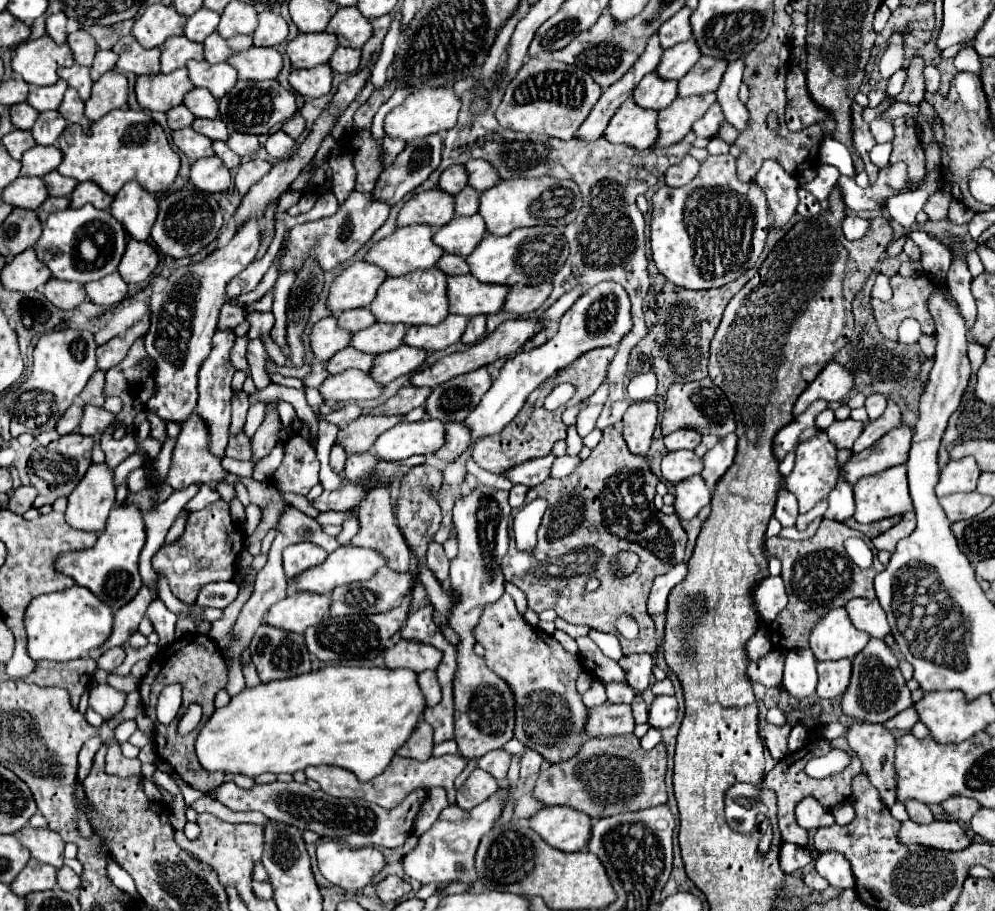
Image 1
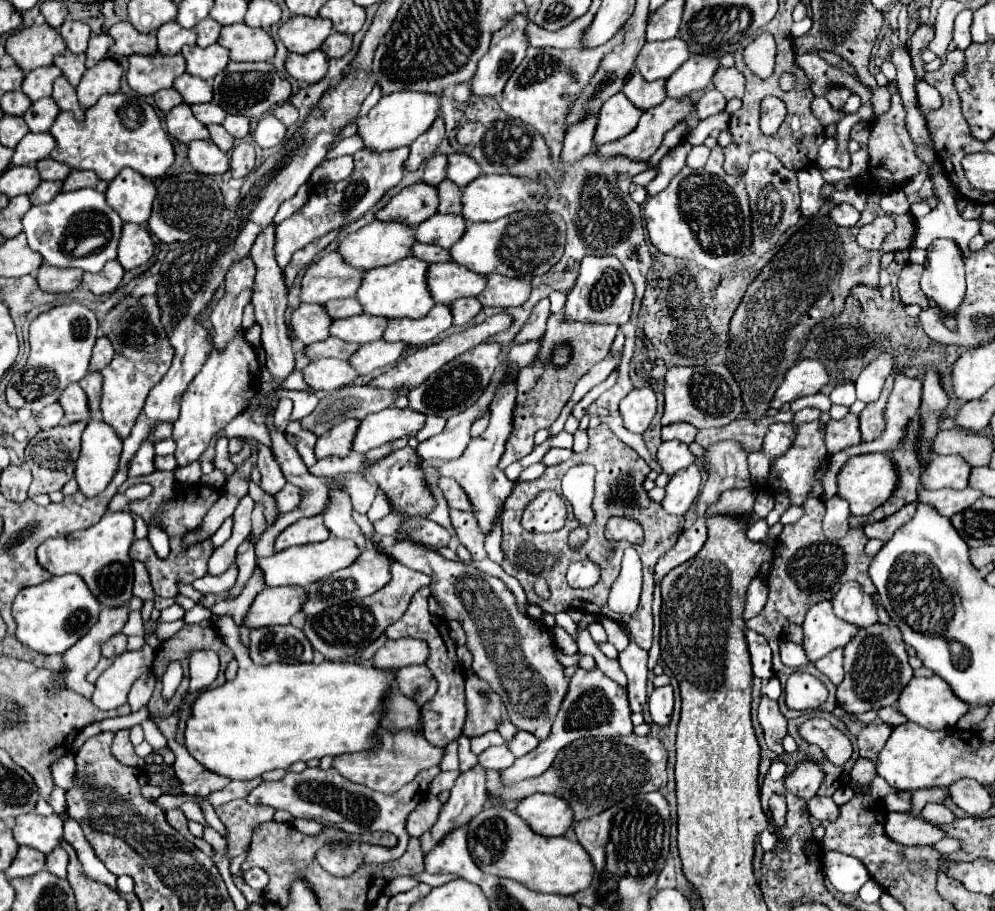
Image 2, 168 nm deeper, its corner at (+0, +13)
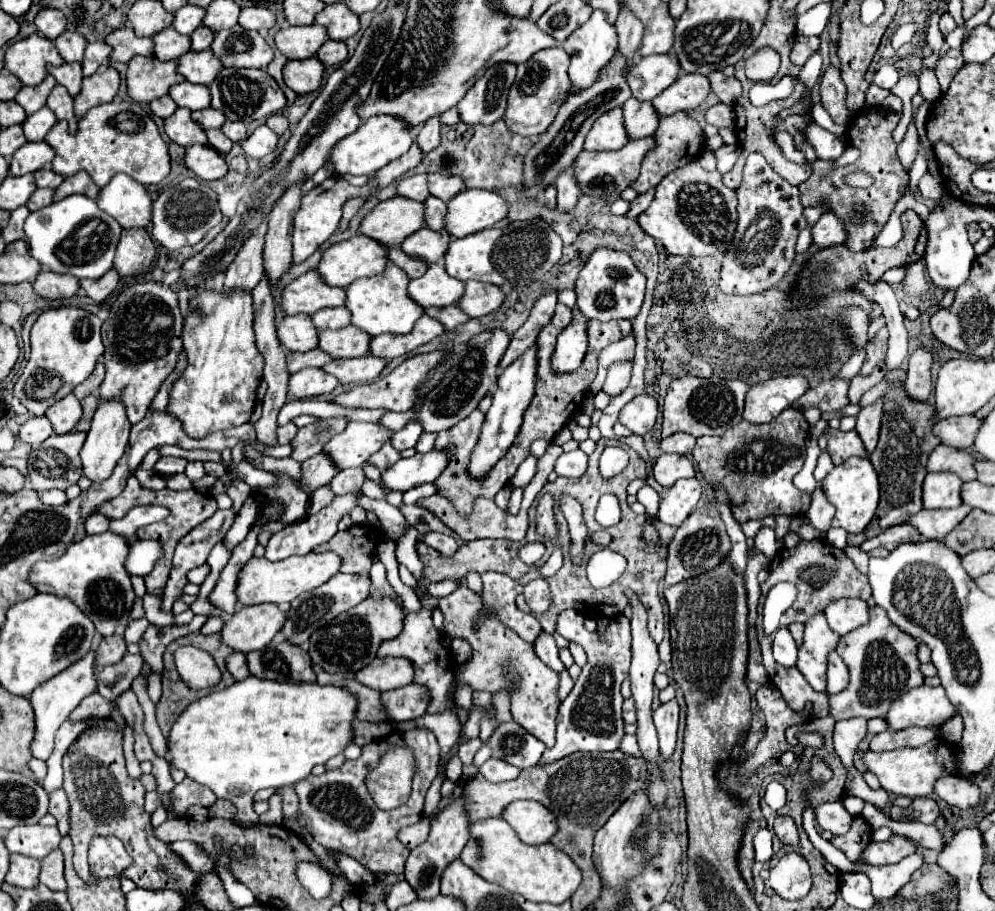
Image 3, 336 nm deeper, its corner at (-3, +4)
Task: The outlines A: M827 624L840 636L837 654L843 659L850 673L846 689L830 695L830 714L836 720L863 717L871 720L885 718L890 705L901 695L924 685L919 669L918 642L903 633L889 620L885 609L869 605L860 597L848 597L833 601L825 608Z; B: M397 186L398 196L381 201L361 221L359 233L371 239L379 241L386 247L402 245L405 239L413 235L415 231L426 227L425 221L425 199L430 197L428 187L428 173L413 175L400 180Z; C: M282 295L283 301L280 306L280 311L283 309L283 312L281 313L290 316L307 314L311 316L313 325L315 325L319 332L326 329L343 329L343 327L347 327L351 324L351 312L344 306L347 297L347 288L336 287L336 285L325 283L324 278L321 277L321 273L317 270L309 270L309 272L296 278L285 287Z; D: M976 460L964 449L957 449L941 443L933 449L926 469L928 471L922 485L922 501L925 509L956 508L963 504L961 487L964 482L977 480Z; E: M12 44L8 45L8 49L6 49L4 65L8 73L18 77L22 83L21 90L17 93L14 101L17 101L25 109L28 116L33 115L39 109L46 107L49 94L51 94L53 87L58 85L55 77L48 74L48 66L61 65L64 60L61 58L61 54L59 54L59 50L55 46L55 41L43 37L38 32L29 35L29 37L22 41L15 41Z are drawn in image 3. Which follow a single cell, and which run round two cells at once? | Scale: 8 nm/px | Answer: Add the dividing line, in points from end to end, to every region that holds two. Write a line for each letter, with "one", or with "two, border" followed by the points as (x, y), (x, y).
A: two, border (870, 608), (868, 620), (865, 624), (860, 624), (840, 636)
B: two, border (398, 195), (401, 194), (423, 202)
C: two, border (343, 306), (320, 308), (311, 316)
D: two, border (928, 472), (948, 470), (964, 481)
E: two, border (48, 74), (41, 82), (22, 86)

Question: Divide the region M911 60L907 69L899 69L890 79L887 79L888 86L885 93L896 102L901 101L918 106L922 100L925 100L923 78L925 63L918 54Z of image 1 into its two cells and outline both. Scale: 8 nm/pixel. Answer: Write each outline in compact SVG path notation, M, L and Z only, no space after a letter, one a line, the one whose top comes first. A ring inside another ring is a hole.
M918 54L911 60L910 66L907 67L907 79L902 91L898 96L893 97L893 100L918 106L921 104L922 100L925 100L925 85L923 78L925 63Z
M899 69L890 79L887 79L888 86L885 93L892 98L898 96L902 91L906 79L907 69Z

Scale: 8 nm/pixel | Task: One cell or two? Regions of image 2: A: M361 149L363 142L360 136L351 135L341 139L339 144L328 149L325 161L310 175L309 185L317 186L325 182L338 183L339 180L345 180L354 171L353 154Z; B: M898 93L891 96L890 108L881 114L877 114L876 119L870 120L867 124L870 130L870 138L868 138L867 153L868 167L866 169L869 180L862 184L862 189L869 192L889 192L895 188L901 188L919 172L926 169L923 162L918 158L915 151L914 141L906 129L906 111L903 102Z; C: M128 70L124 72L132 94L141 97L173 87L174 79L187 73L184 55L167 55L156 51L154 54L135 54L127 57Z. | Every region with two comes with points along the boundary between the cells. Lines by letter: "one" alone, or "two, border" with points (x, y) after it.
A: two, border (352, 155), (340, 154), (333, 158), (325, 159)
B: one
C: one

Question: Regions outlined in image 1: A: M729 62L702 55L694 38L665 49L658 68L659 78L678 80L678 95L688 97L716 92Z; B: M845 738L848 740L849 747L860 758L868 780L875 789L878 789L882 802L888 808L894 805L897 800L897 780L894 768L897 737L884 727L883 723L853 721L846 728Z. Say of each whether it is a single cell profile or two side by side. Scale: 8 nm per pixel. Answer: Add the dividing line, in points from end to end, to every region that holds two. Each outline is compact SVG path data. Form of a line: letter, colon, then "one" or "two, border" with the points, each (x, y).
A: two, border (701, 54), (685, 75), (678, 80)
B: one

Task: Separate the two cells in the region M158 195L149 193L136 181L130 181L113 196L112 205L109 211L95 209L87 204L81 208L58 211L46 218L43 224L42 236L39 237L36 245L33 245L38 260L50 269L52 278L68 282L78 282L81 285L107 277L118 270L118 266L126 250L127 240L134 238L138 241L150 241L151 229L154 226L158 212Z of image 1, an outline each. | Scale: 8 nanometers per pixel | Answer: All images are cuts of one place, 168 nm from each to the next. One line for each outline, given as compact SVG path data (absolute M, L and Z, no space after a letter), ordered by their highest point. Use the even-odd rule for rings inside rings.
M130 181L113 196L109 210L128 232L129 238L150 241L158 212L158 195L149 193L136 181Z
M87 204L50 214L43 224L42 236L33 248L38 260L50 269L52 278L85 285L118 270L127 240L128 232L109 211Z

